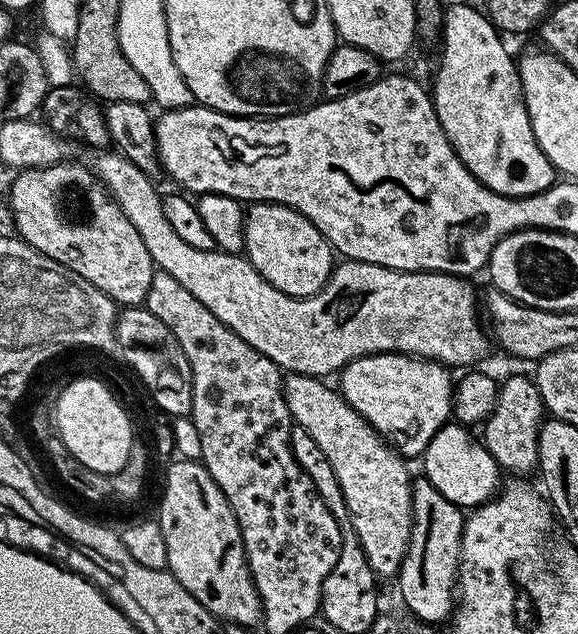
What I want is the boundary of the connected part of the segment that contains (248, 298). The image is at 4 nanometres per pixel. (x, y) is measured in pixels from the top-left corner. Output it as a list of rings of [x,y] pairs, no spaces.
[[[99,152],[102,153],[92,161],[94,173],[106,185],[120,210],[124,210],[128,222],[136,226],[136,234],[140,234],[155,269],[172,274],[172,278],[176,278],[176,282],[180,282],[180,286],[184,286],[184,290],[188,290],[192,298],[200,298],[200,302],[211,310],[212,314],[216,314],[220,322],[240,334],[240,338],[244,338],[248,346],[260,350],[260,354],[269,358],[283,373],[295,372],[305,376],[330,378],[334,371],[335,375],[356,358],[364,358],[377,352],[403,352],[405,356],[437,360],[438,363],[457,370],[477,365],[474,363],[485,358],[490,344],[492,348],[487,329],[484,324],[482,329],[482,324],[478,321],[480,296],[474,293],[469,279],[450,276],[446,272],[401,272],[368,262],[343,259],[316,294],[301,298],[289,296],[269,284],[253,268],[245,255],[221,250],[205,252],[188,246],[188,242],[183,242],[177,236],[176,230],[168,226],[168,218],[164,218],[162,196],[150,181],[153,179],[121,152]]]

